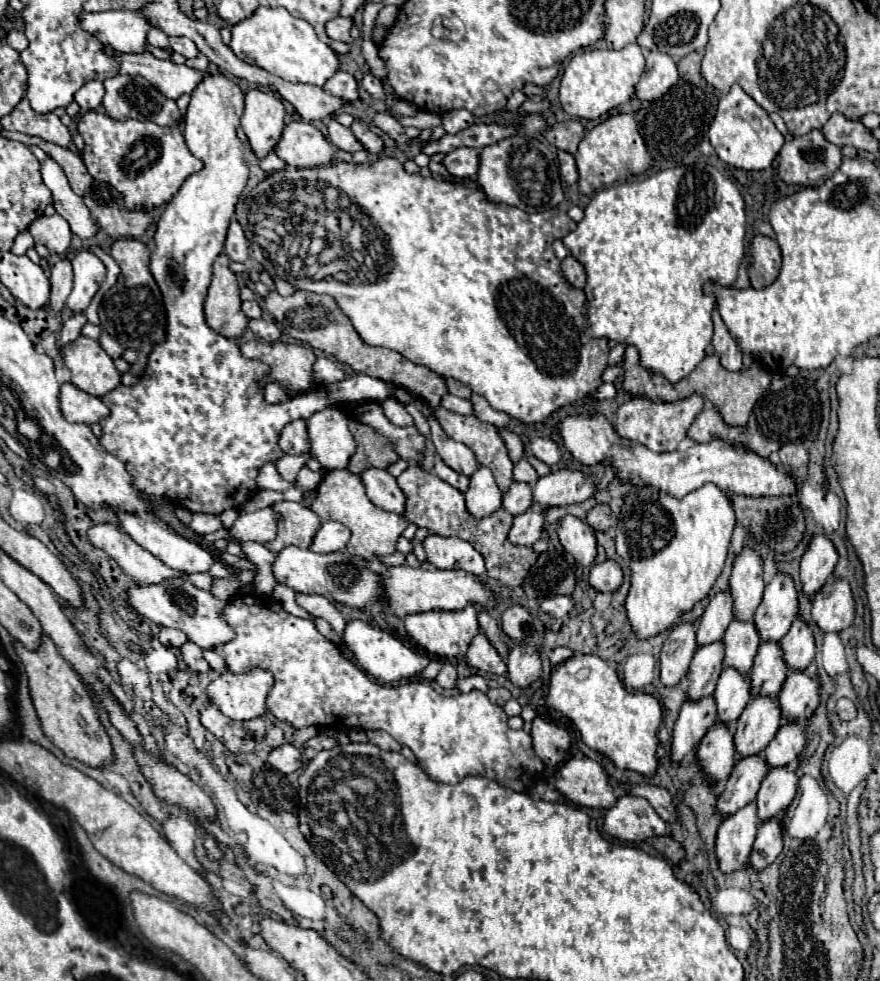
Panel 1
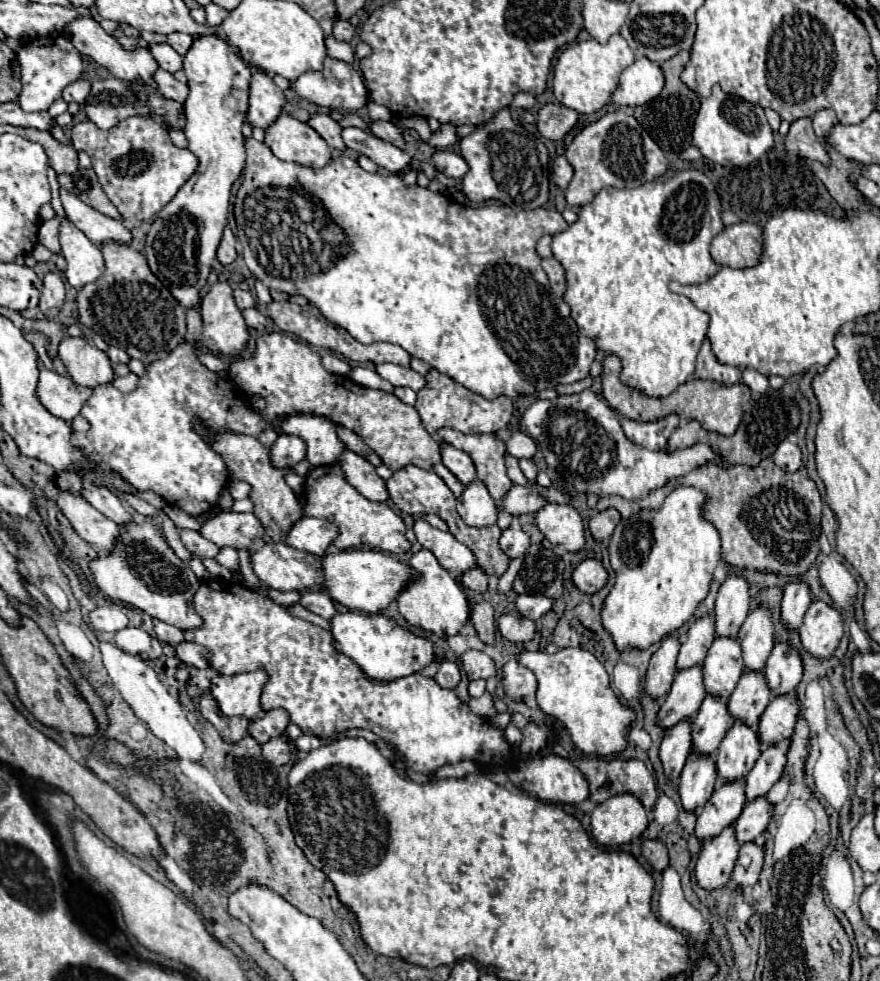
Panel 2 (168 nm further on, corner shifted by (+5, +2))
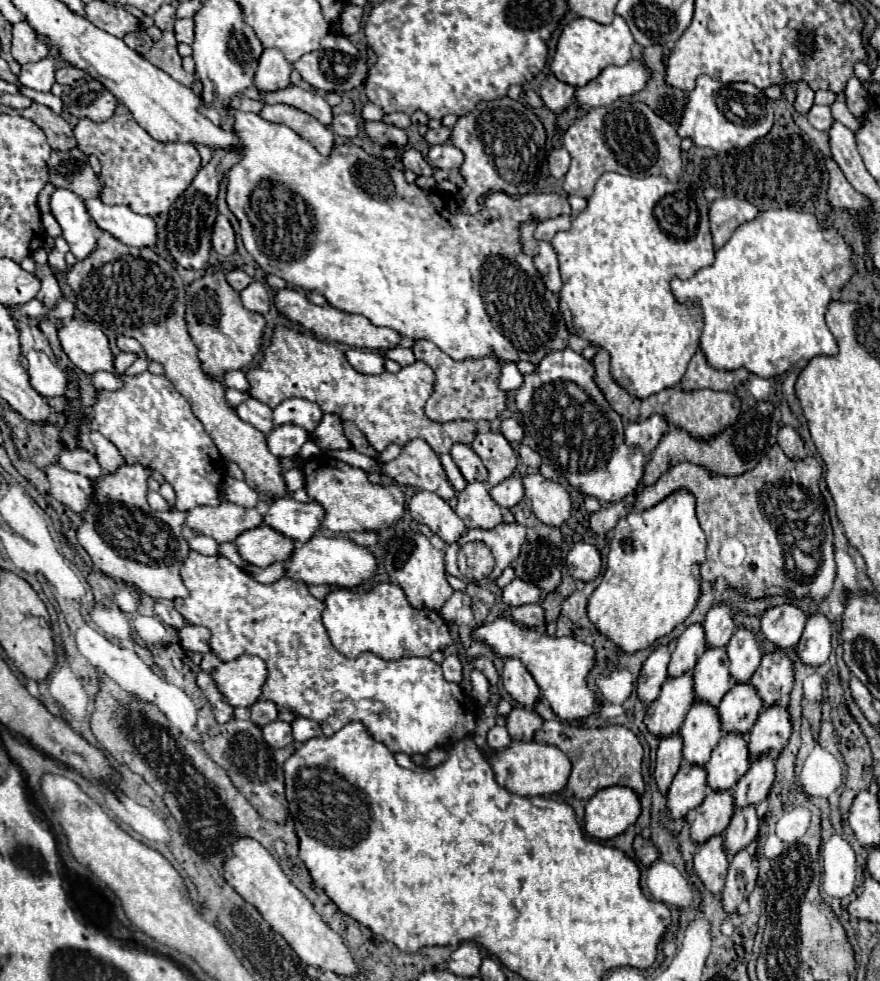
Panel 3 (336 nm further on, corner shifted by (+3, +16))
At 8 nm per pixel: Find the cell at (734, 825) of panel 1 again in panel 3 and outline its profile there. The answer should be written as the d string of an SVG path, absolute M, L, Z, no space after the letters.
M716 834L698 846L698 852L694 856L694 872L700 876L704 886L716 896L722 894L726 882L726 870L730 862L724 850L726 850L724 836Z

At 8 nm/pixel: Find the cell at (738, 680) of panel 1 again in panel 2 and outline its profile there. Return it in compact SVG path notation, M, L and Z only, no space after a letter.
M706 696L692 718L692 752L700 756L714 756L732 724L734 720L728 714L728 706L712 696Z

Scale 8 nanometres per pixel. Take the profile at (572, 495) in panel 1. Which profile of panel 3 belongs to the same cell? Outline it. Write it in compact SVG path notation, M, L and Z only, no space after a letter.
M518 474L502 480L498 486L490 488L490 496L496 504L500 504L502 508L512 508L514 504L522 502L524 498L524 486L522 486L522 478Z

